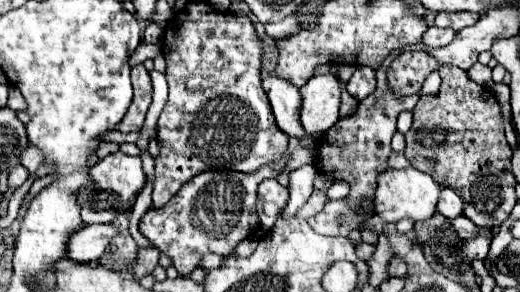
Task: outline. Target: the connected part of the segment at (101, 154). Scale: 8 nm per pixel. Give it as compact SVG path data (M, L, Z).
M101 142L99 145L99 148L97 149L97 152L95 152L95 156L91 157L91 160L89 160L89 166L94 166L99 162L99 160L102 160L105 158L105 156L115 153L119 151L120 145L113 142Z

